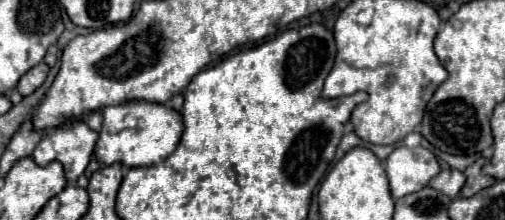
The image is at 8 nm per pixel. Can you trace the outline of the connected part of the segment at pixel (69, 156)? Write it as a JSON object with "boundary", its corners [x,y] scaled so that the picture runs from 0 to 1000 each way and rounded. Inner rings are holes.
{"boundary":[[[168,550],[133,559],[109,595],[97,595],[65,686],[65,732],[81,759],[101,732],[117,732],[129,768],[129,814],[149,832],[176,750],[192,605],[180,595]]]}

